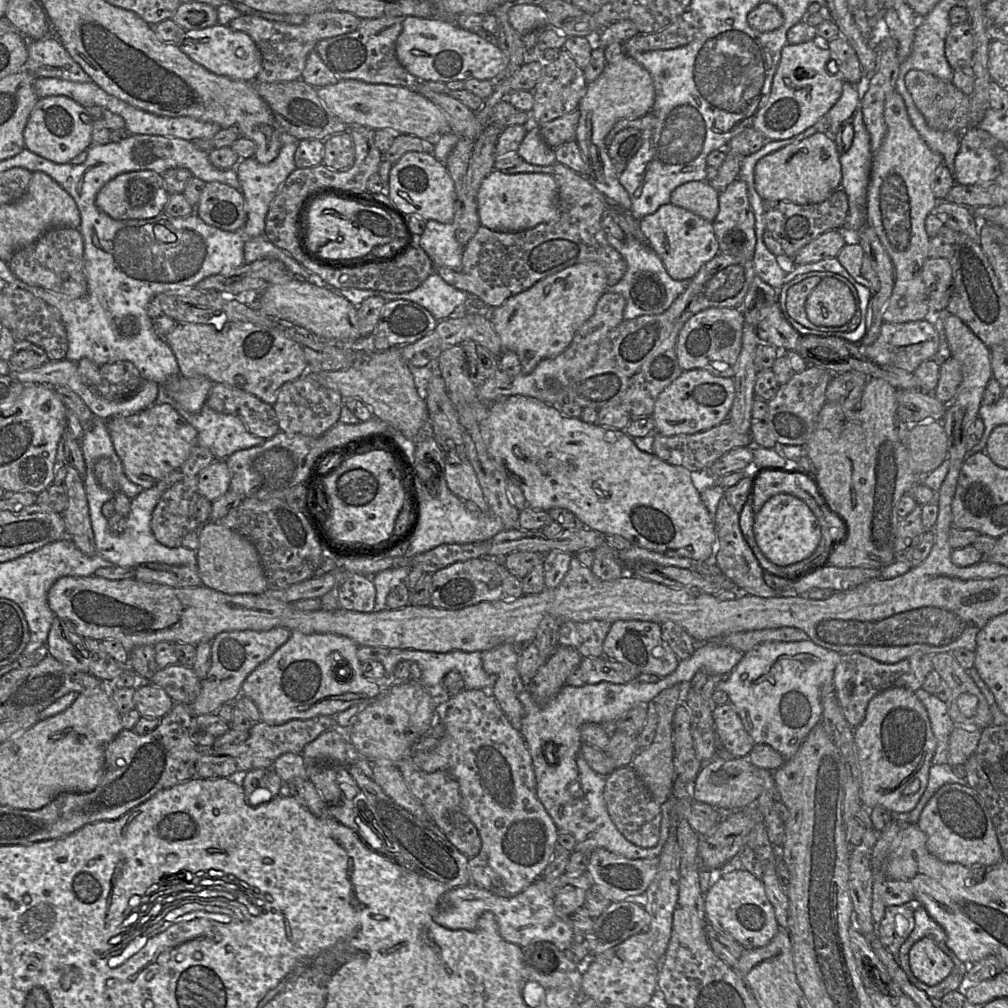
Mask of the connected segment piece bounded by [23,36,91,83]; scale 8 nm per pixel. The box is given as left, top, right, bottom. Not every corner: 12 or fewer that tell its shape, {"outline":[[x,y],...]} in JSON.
{"outline":[[54,36],[28,41],[23,69],[79,83],[89,75]]}

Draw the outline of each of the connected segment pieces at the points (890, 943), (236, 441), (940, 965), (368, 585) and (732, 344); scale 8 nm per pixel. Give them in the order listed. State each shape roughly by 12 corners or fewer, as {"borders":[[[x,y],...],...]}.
{"borders":[[[912,899],[885,907],[876,927],[881,944],[899,963],[914,928]],[[166,395],[156,402],[174,407],[196,429],[197,444],[215,459],[259,446],[239,417],[206,404],[188,412]],[[929,937],[909,951],[910,968],[928,986],[942,982],[953,961]],[[346,574],[337,587],[342,609],[374,611],[372,576]],[[708,308],[676,343],[683,371],[732,377],[744,316]]]}

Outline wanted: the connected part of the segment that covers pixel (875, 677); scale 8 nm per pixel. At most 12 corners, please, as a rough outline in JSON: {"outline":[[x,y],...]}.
{"outline":[[841,655],[833,684],[849,725],[870,700],[895,687],[921,688],[932,655],[887,664]]}

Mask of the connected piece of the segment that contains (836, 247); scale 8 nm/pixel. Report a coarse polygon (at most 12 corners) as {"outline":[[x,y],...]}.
{"outline":[[828,230],[802,247],[795,265],[837,257],[851,237]]}

